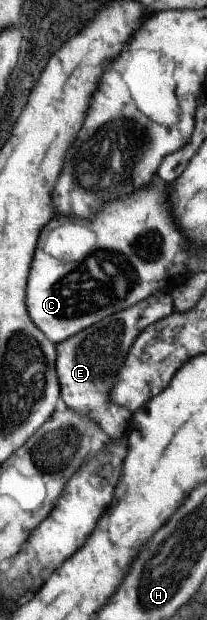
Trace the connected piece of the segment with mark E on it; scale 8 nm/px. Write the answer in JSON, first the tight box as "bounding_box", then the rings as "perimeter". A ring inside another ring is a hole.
{"bounding_box":[54,295,173,437],"perimeter":[[[149,295],[149,299],[100,319],[74,336],[54,344],[59,395],[65,407],[84,416],[89,415],[109,437],[119,437],[125,431],[131,411],[110,402],[110,391],[116,381],[117,370],[123,365],[133,340],[141,330],[173,311],[169,295]]]}

